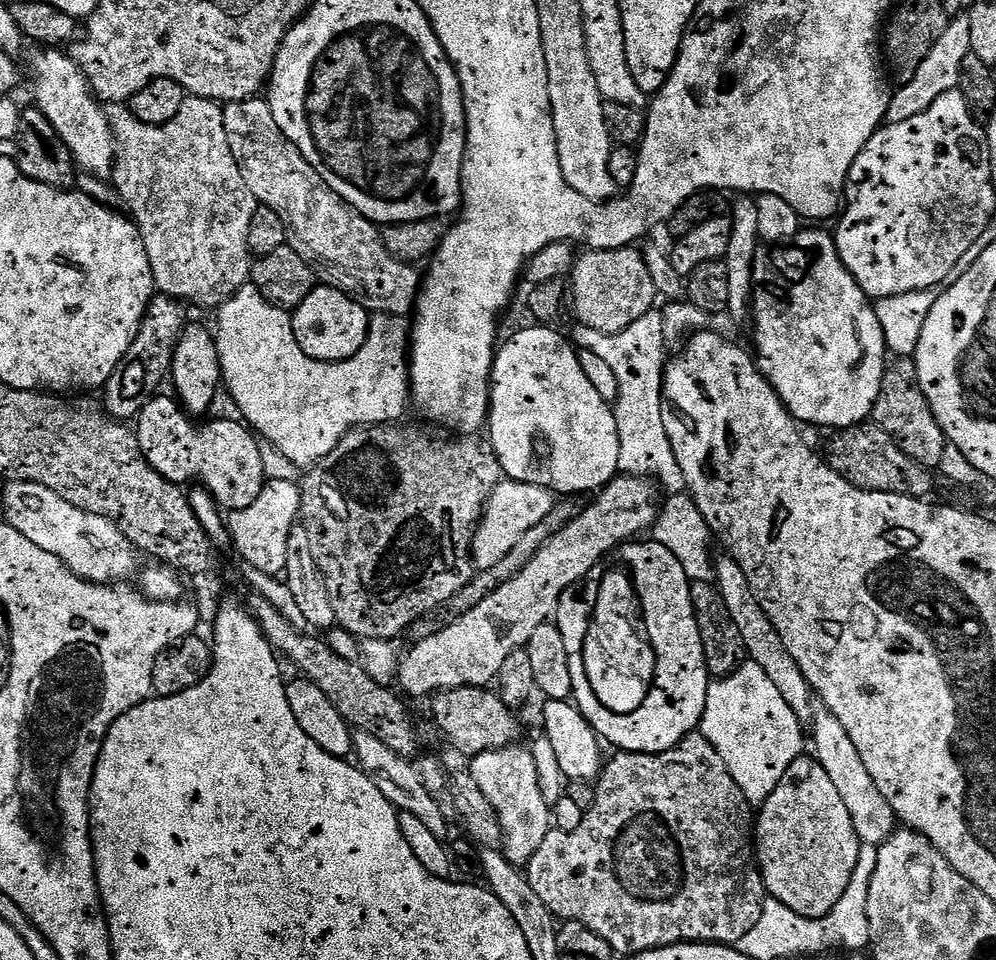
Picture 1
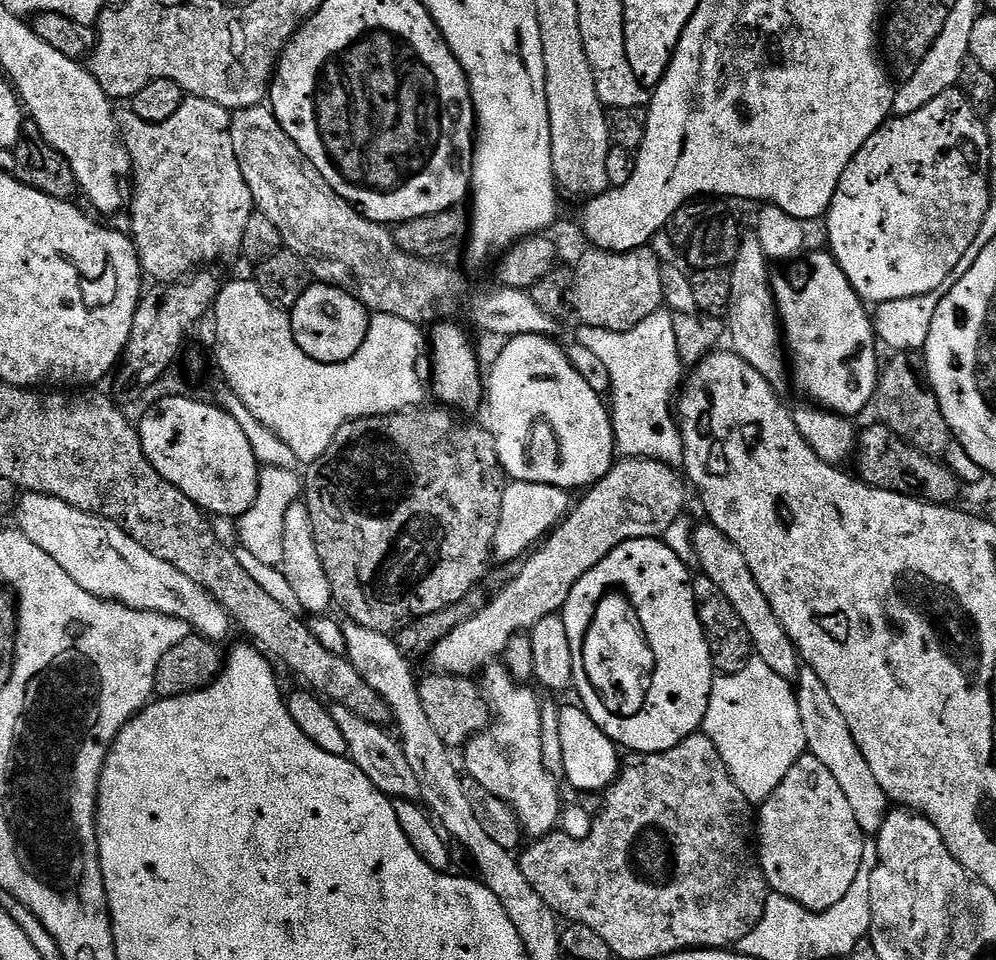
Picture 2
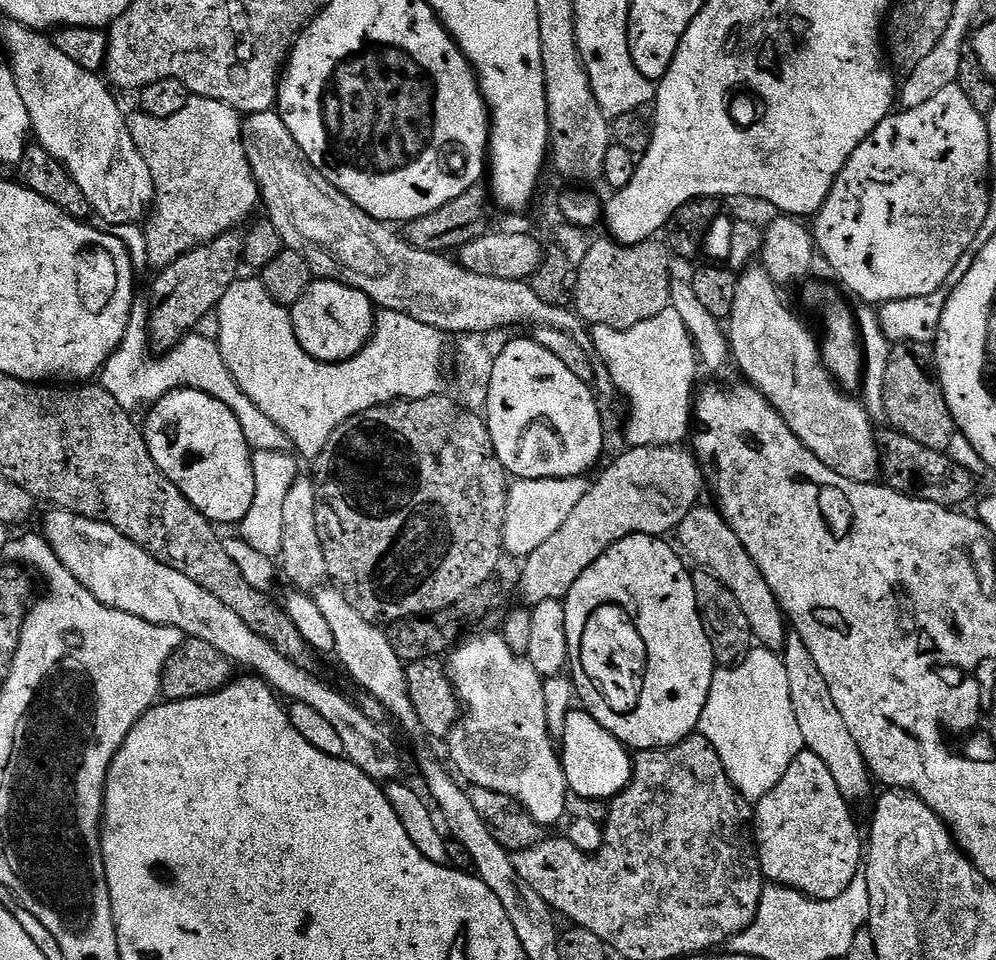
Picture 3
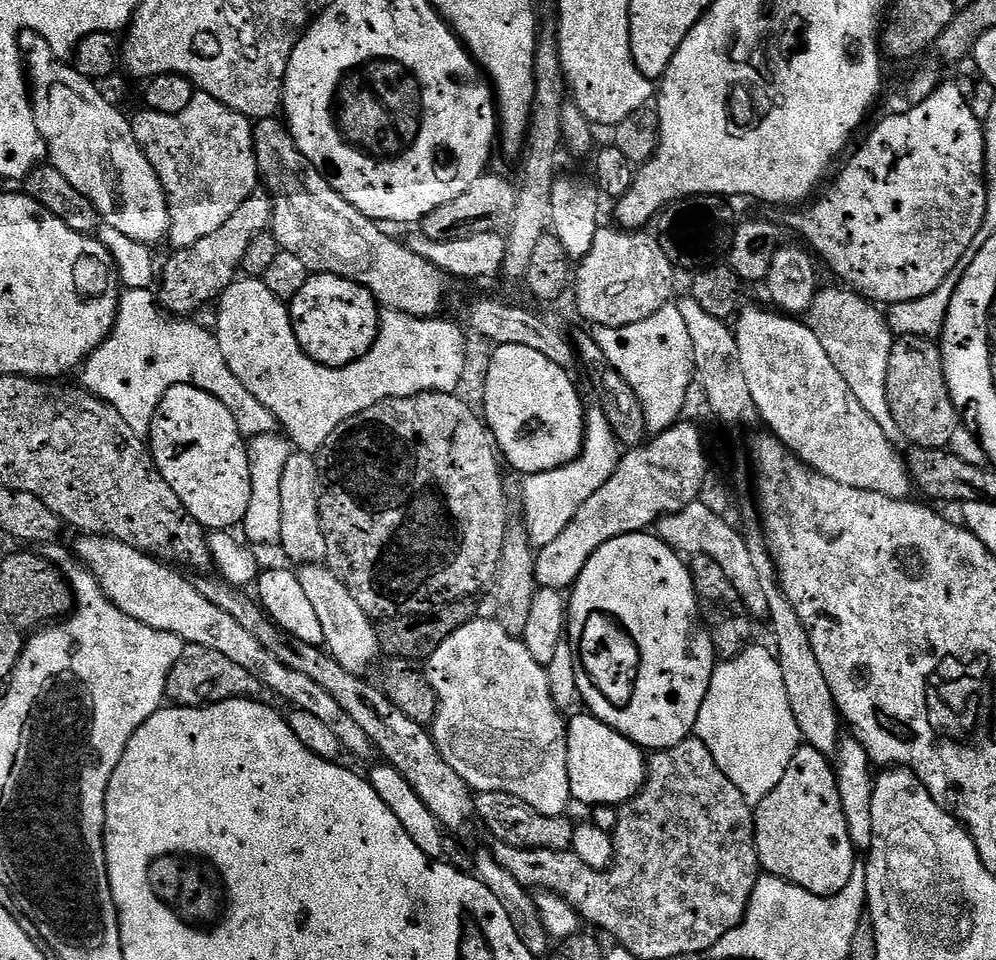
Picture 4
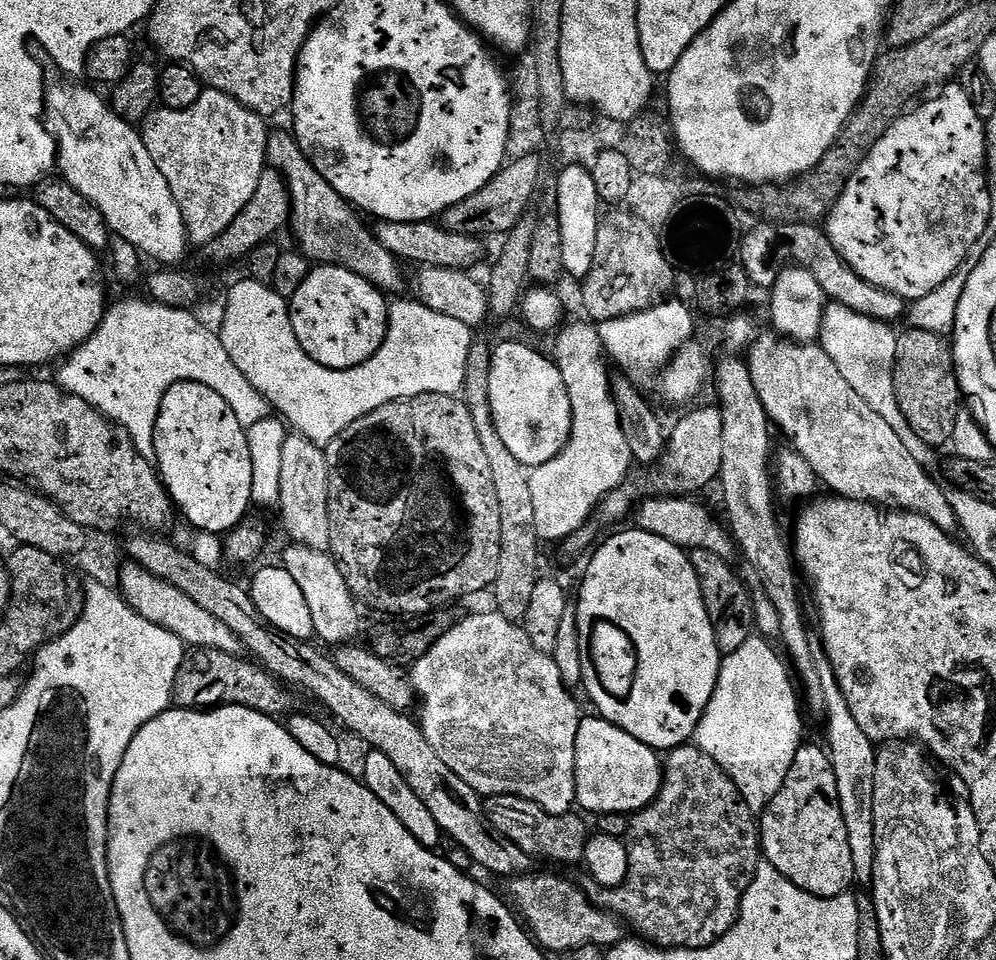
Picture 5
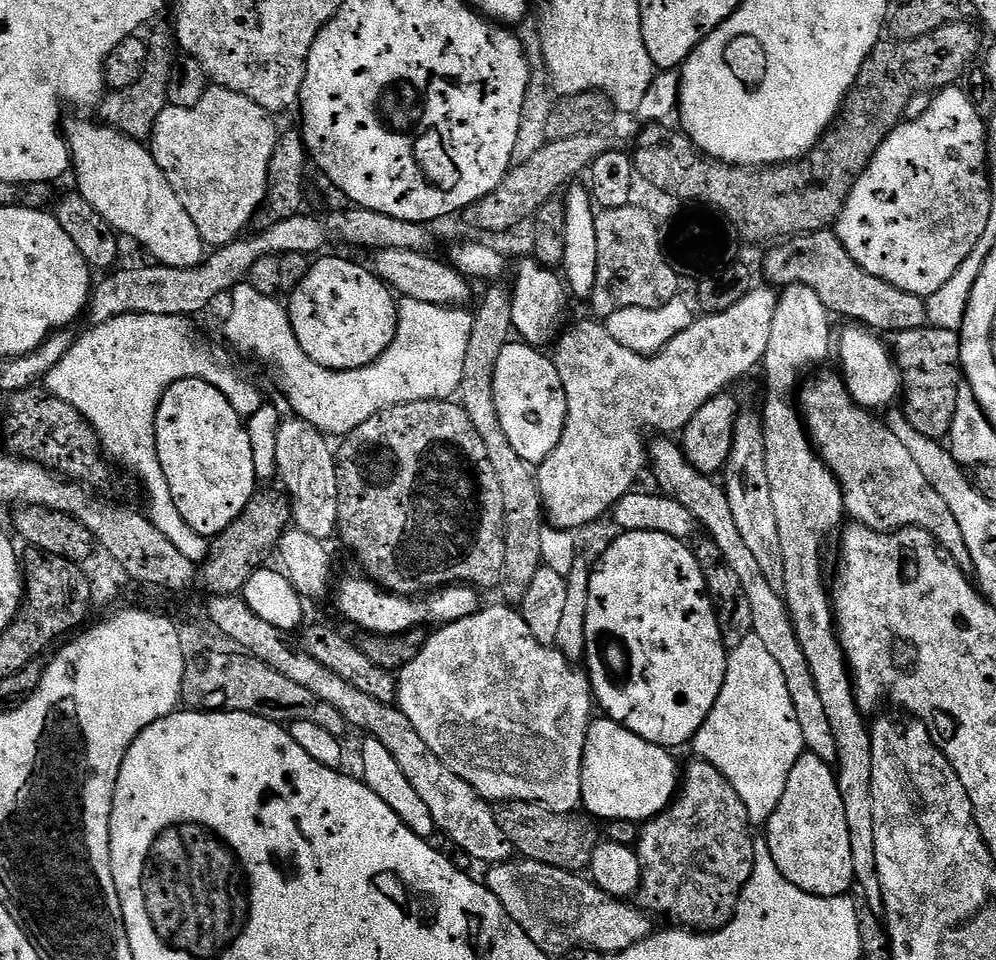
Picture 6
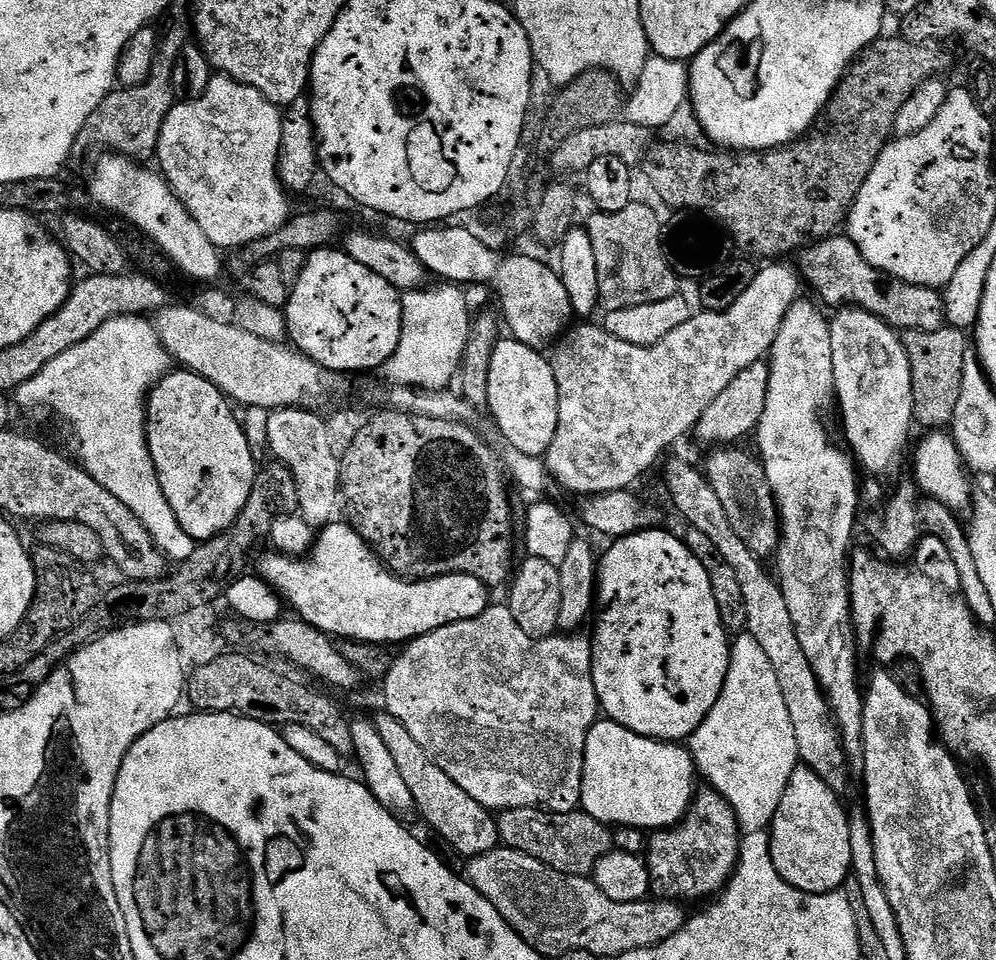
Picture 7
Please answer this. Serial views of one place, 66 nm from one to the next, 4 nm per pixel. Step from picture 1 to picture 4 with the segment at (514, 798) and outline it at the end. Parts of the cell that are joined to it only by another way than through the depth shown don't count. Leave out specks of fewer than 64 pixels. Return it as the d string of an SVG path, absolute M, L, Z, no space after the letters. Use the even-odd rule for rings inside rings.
M473 618L466 626L454 630L454 634L450 634L450 638L446 638L446 642L442 642L442 646L438 646L438 650L434 650L434 654L426 661L426 675L432 684L432 689L436 691L438 701L436 718L430 725L432 741L435 742L436 748L442 754L445 762L463 778L469 788L477 793L505 792L506 794L514 794L518 798L522 798L522 802L534 806L534 810L538 810L542 814L547 816L565 815L569 811L568 804L573 803L570 774L568 773L568 726L565 713L554 702L554 694L550 692L547 667L540 664L534 658L534 654L530 654L530 650L526 650L523 639L516 639L505 632L497 619L480 619Z

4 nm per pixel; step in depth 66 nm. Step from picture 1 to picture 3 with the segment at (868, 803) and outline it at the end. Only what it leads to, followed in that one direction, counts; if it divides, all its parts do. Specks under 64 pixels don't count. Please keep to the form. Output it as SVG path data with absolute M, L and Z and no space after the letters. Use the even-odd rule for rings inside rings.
M789 631L788 639L784 641L782 659L786 666L786 679L790 682L790 702L794 702L794 718L798 718L805 749L818 754L818 758L826 762L834 782L838 782L838 790L842 790L848 801L866 799L872 792L874 777L868 771L868 764L864 761L858 742L854 742L854 734L850 734L842 713L838 706L834 706L834 698L830 695L830 686L826 686L826 678L822 678L810 650L806 650L806 642L802 642L797 632Z

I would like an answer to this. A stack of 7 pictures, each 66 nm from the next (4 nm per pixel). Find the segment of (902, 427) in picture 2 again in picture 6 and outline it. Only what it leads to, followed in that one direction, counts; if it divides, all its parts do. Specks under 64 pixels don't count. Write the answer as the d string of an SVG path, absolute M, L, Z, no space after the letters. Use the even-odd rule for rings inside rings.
M925 326L895 333L894 359L902 381L902 409L914 429L928 439L943 441L948 435L958 405L962 383L960 333Z

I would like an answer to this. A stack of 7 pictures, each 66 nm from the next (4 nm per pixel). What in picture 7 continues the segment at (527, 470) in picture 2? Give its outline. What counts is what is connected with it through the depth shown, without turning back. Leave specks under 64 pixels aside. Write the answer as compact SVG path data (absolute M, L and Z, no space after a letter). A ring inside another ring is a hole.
M511 338L498 340L490 360L487 411L492 412L509 445L524 454L543 457L558 430L559 397L558 382L547 355Z

